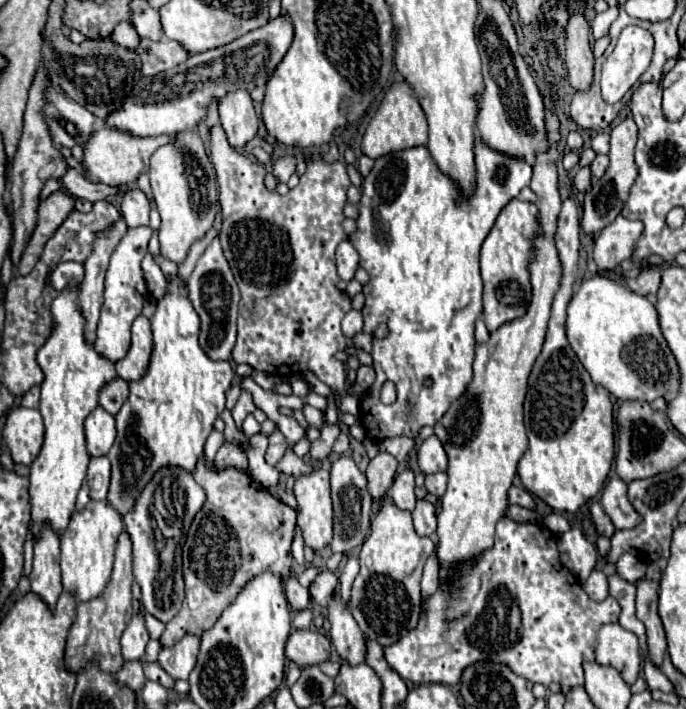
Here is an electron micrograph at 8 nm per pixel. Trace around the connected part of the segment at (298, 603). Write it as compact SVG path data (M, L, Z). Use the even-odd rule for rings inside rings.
M290 574L288 578L284 578L284 586L286 586L286 598L288 598L292 610L302 610L302 608L308 606L308 602L310 602L308 588L300 586L296 576Z

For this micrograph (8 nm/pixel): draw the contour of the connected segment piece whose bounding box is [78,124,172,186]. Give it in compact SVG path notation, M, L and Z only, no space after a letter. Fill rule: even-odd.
M96 126L92 130L92 138L88 138L88 142L84 144L84 156L82 162L78 164L80 174L96 184L106 184L106 186L130 186L136 182L138 174L148 172L148 160L152 156L152 152L158 146L164 146L166 142L170 142L172 136L150 136L150 138L136 138L130 136L126 132L118 132L112 128L104 128L104 126Z

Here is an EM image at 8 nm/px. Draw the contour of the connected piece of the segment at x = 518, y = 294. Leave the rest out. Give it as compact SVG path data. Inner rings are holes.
M512 198L498 214L480 250L480 272L484 282L484 298L498 298L498 320L508 322L522 316L530 304L528 262L532 260L532 238L536 236L536 206Z

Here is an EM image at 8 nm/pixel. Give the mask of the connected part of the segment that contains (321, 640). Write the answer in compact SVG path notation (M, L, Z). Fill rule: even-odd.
M314 628L292 630L288 634L284 654L300 668L316 666L318 662L326 662L330 658L330 640Z

